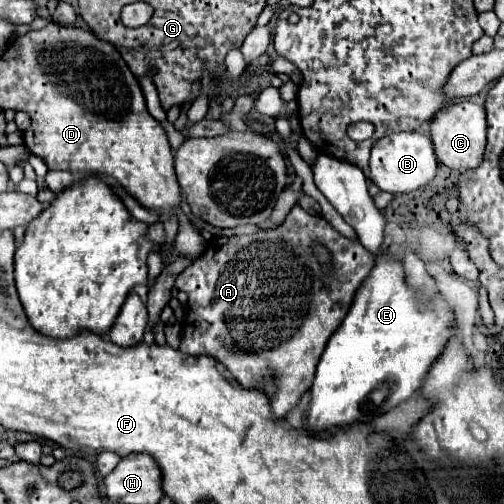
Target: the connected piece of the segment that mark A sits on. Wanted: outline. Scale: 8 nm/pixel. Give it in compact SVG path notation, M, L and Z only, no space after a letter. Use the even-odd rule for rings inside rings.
M293 206L287 220L273 230L259 230L251 236L213 238L207 244L205 252L197 260L193 260L193 264L187 266L175 282L179 290L187 292L187 306L191 310L185 320L179 350L189 356L207 354L219 360L245 388L261 386L271 402L273 416L285 418L287 412L297 406L301 396L311 386L317 362L331 334L347 316L357 288L375 266L373 258L375 256L359 242L341 236L321 216L311 216L299 206ZM313 238L329 246L335 272L331 282L327 282L329 276L321 272L321 266L309 250L309 246L313 246Z

